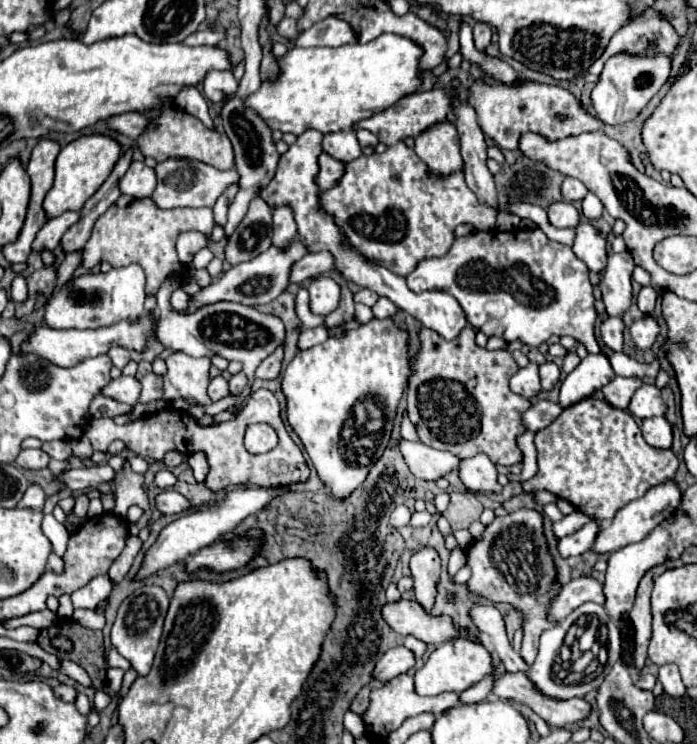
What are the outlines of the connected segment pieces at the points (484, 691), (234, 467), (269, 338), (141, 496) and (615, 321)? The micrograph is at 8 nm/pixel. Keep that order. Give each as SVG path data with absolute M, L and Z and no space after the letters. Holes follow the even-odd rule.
M497 661L497 663L499 663L499 665L497 665L497 671L495 671L491 677L485 677L485 679L479 681L477 685L473 685L473 687L469 687L467 691L461 691L461 693L459 693L459 701L461 701L461 703L479 703L479 701L485 701L485 699L489 697L495 681L501 679L503 673L505 673L503 661Z
M259 389L249 395L247 403L243 405L241 413L229 421L229 423L213 423L213 425L199 425L195 417L191 417L187 411L179 411L173 407L165 407L157 413L145 415L139 421L131 425L117 425L109 417L101 419L89 419L85 435L89 437L91 445L95 451L107 451L107 447L115 441L121 439L127 449L131 449L135 455L143 459L153 459L153 461L163 461L165 453L169 451L179 451L183 455L193 455L197 451L205 453L209 461L209 475L207 475L207 487L211 491L223 491L225 487L231 485L257 485L257 487L275 487L275 485L293 485L293 483L305 483L309 479L309 467L307 461L301 453L301 449L293 443L289 433L285 431L285 425L279 415L279 403L275 395L269 389ZM251 423L267 423L275 429L279 443L275 449L263 455L251 455L243 447L243 435L247 425Z
M177 277L167 279L157 293L157 297L161 297L161 319L155 327L155 339L165 349L181 351L181 353L191 355L191 357L221 355L227 361L237 359L243 363L243 369L251 379L251 375L255 373L259 363L269 353L273 353L277 345L283 343L285 327L283 327L281 319L275 315L259 313L255 307L247 307L247 305L233 303L233 301L219 301L219 303L203 305L197 311L187 313L187 315L173 311L170 297L179 286L181 286L181 279Z
M129 463L125 465L125 469L121 473L115 475L115 483L117 483L117 489L115 489L115 495L117 495L117 501L115 501L115 515L127 515L127 509L131 505L139 505L143 509L143 515L139 521L135 521L131 525L131 535L137 535L143 527L149 525L151 521L151 515L153 515L153 509L151 509L151 503L149 503L149 497L145 495L143 491L143 475L137 475L129 469Z
M609 317L601 325L601 339L613 351L623 351L623 321L619 317Z

